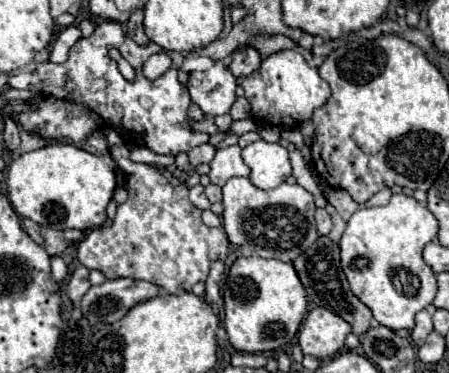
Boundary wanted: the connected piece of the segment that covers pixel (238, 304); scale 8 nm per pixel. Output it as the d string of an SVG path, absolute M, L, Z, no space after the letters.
M238 257L226 277L224 285L226 319L230 343L238 351L262 353L286 345L298 331L306 311L308 299L298 273L292 263L264 257Z

